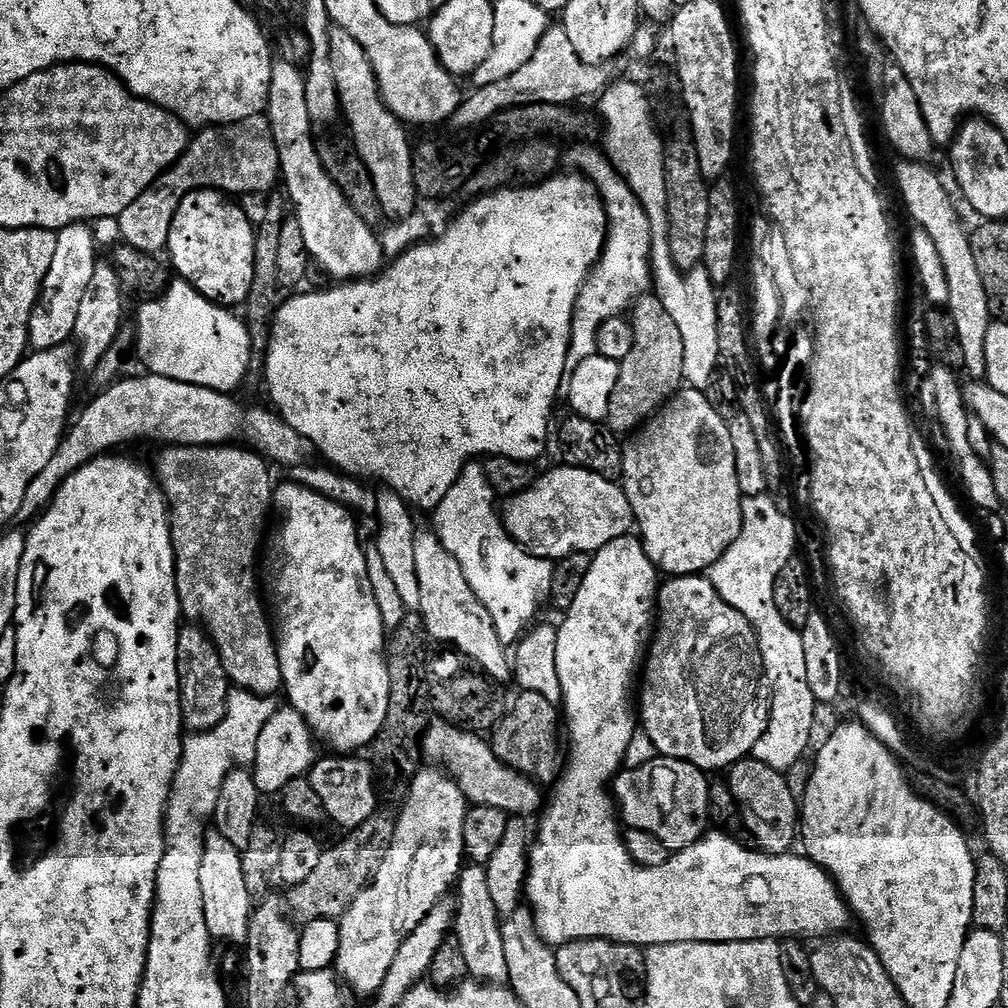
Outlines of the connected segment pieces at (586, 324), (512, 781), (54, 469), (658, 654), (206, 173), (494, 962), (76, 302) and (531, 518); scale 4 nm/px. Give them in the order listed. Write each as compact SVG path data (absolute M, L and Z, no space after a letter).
M603 151L568 152L562 156L569 169L583 174L596 185L608 211L608 240L600 261L592 267L588 281L582 286L576 303L576 313L572 319L572 341L568 351L569 365L575 366L597 355L597 342L602 324L615 316L624 316L641 296L649 295L653 287L652 279L652 231L650 218L642 208L642 202L630 190L630 186L614 170Z
M455 723L436 724L425 731L422 752L433 765L442 766L443 771L455 780L462 790L465 800L472 806L494 806L494 810L507 812L512 818L532 818L541 811L541 785L536 781L515 772L496 756L495 750L487 739L475 736L472 732L463 732Z
M151 374L144 376L132 376L129 380L125 378L117 379L103 389L101 396L96 396L80 412L80 417L71 421L66 435L60 441L58 450L50 462L46 462L46 470L34 478L34 482L26 490L26 498L20 507L19 519L32 522L37 519L52 503L56 491L64 483L64 479L70 474L77 472L82 466L86 466L90 461L98 456L111 453L119 444L128 444L131 440L164 440L168 446L183 446L185 448L207 448L209 446L224 446L236 435L240 435L245 445L251 446L259 452L265 460L276 464L304 464L308 460L310 445L308 439L298 430L286 423L286 421L275 411L267 412L264 408L243 408L235 399L235 395L226 392L215 392L202 386L194 386L186 382L178 382L174 378L162 378Z
M703 575L695 576L673 576L665 579L658 588L658 619L654 624L654 635L650 640L650 647L646 652L646 663L642 668L642 684L644 680L644 689L638 692L638 720L642 725L642 731L650 738L653 748L660 756L669 756L682 762L690 762L702 770L708 768L731 769L732 765L737 764L739 760L752 756L754 746L762 738L762 734L768 728L768 717L770 715L770 688L766 683L764 675L764 659L762 650L758 642L758 634L754 626L741 612L734 610L720 597L718 590Z
M267 115L246 118L237 124L209 126L197 131L176 163L164 171L130 206L126 206L126 210L122 210L118 217L119 239L139 252L163 253L168 246L174 214L186 194L199 188L215 188L225 194L268 194L275 189L272 188L275 184L277 187L280 179L280 159Z
M469 863L461 867L458 877L456 909L454 912L454 934L462 942L462 955L466 957L468 976L480 982L504 982L508 979L506 946L502 942L502 918L498 906L494 906L494 897L486 882L486 867Z
M87 223L67 224L56 232L54 262L44 279L36 309L32 311L28 327L28 343L35 351L45 352L51 348L63 348L75 337L78 309L98 263L96 236Z
M559 467L553 472L546 473L545 476L537 475L526 491L507 497L505 504L508 505L503 505L504 529L521 548L525 548L531 556L555 562L575 552L595 554L610 542L614 542L614 538L622 538L633 531L632 507L623 487L617 481L602 478L590 470Z

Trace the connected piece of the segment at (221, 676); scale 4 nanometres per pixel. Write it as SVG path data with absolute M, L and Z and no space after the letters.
M199 626L181 627L178 634L178 678L180 679L180 719L189 733L209 732L226 718L230 681L216 643Z

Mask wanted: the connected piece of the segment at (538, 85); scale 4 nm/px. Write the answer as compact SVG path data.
M562 26L549 27L548 32L538 42L534 54L530 54L530 62L526 62L526 66L514 70L514 74L510 74L498 82L490 82L490 86L476 88L473 91L473 96L465 95L460 101L458 110L452 116L451 123L453 125L457 124L460 127L457 129L460 130L476 130L495 120L499 112L505 112L511 108L521 108L522 106L530 106L531 104L562 104L572 106L575 105L575 100L584 100L587 96L592 96L592 98L599 97L600 93L621 75L620 63L619 59L609 60L603 64L586 63L582 58L578 58L578 54L570 46L570 38Z

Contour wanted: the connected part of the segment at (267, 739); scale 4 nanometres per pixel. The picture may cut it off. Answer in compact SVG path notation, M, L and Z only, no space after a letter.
M291 706L277 707L270 722L262 726L262 734L258 734L258 750L250 765L252 781L254 786L258 786L261 797L275 797L286 786L286 782L309 772L318 759L316 747L318 741L302 714L298 714L298 710Z

